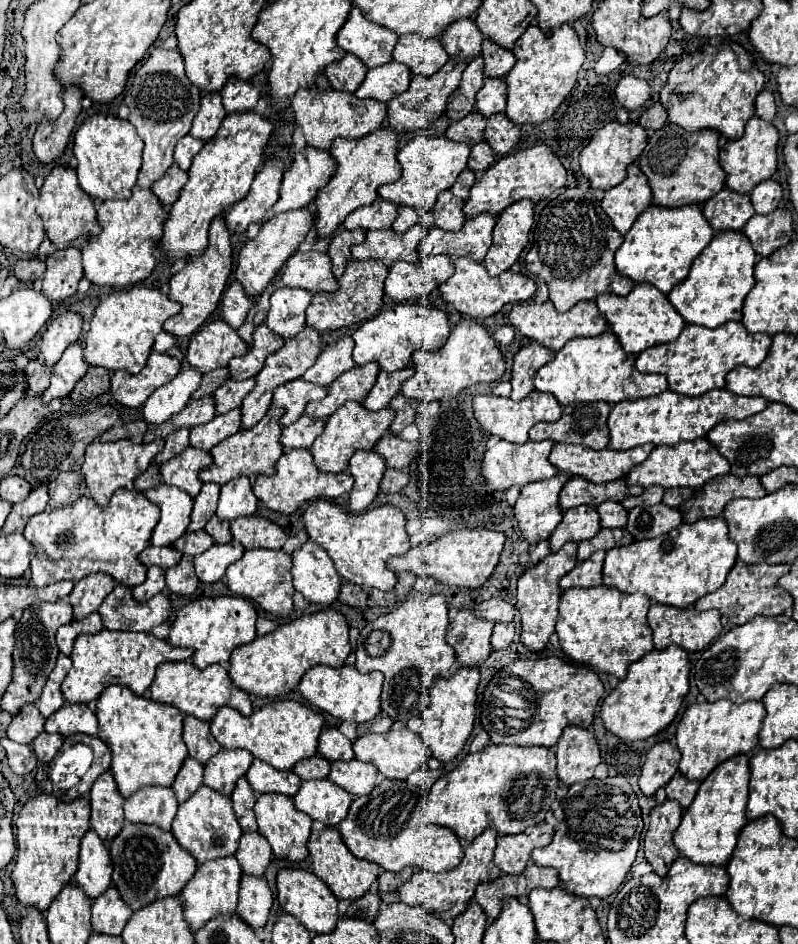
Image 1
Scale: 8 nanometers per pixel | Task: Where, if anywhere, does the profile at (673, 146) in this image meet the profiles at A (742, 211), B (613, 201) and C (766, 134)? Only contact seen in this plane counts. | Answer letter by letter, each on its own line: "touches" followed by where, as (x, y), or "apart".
A: touches (713, 196)
B: touches (647, 181)
C: touches (720, 165)

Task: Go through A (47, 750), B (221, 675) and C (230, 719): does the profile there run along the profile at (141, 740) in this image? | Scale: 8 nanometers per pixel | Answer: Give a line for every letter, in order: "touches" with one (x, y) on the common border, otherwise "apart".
A: apart
B: touches (165, 703)
C: apart

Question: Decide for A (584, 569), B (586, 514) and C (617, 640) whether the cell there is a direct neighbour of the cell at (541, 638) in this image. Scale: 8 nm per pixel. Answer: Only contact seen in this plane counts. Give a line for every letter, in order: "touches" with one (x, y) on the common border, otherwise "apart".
A: touches (564, 575)
B: touches (563, 545)
C: touches (558, 612)

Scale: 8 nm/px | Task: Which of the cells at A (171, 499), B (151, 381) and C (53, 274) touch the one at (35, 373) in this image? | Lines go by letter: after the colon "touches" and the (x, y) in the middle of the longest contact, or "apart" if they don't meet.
A: apart
B: apart
C: apart

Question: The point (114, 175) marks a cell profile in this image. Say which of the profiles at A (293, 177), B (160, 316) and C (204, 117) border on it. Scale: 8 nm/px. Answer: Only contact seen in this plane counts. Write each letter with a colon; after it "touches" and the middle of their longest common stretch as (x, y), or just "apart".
A: apart
B: apart
C: apart

